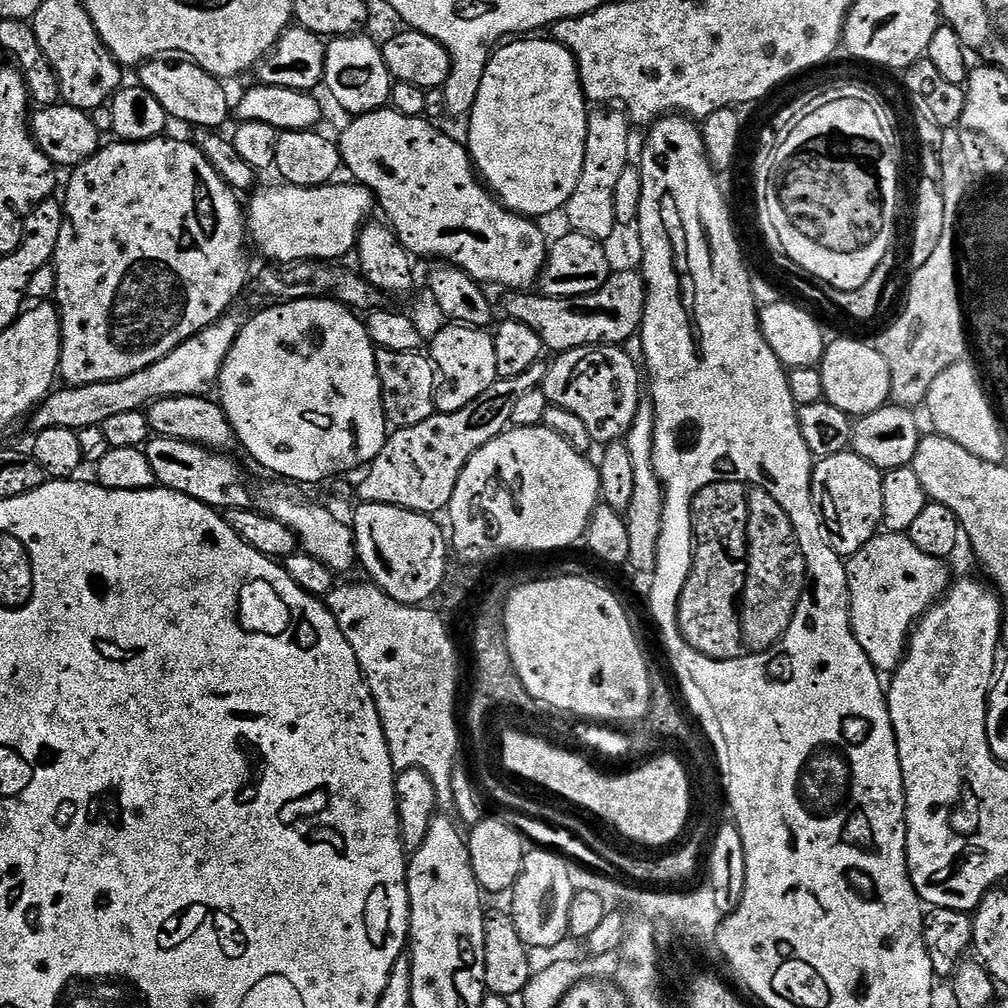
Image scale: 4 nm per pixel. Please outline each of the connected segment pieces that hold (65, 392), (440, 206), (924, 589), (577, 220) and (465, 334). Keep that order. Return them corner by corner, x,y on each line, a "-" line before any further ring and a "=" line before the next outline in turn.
225,314
215,320
208,328
203,328
186,342
179,344
174,351
166,354
158,362
146,366
137,372
131,372
126,378
103,380
97,384
87,384
85,388
60,386
47,396
31,417
33,429
74,428
103,426
106,418
113,414
126,414
126,410
135,412
147,409
157,400
171,396
202,396
217,387
220,371
238,338
242,320
233,314
=
385,106
375,109
372,112
362,113
355,118
349,119
349,124
345,126
344,133
338,136
338,143
342,153
342,164
353,181
364,185
369,192
372,193
375,203
384,207
387,223
390,225
397,238
402,242
402,246
413,257
433,256
436,262
443,262
445,265
461,268
463,272
470,278
474,278
481,285
489,286
499,284
504,290
528,290
533,287
541,279
541,273
545,269
546,261
546,242
544,244
544,236
540,233
540,228
535,219
521,216
518,212
509,212
495,195
482,183
474,165
471,155
463,143
460,144
456,140
451,140
444,132
439,132
437,125
433,121
424,116
407,116
402,114
391,106
=
887,530
873,536
866,546
847,557
846,599
852,633
877,672
895,673
904,660
916,621
943,597
949,587
950,579
944,564
941,557
918,550
907,534
=
596,106
589,111
586,126
586,154
582,174
574,194
564,204
562,216
568,219
568,228
578,234
603,242
610,238
618,225
614,214
614,189
622,178
622,170
630,167
628,151
632,148
633,125
627,112
616,106
=
449,323
430,341
430,359
438,373
438,391
435,393
435,411
462,410
478,394
496,383
495,342
493,333
483,328
469,328
466,324

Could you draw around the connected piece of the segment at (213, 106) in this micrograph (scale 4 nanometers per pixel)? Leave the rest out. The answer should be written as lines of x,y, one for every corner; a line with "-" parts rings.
157,58
145,60
139,65
139,87
154,94
158,102
162,102
162,110
173,120
181,120
184,124
197,124
200,130
220,130
230,120
230,100
224,93
219,79
211,76
201,64
195,64
187,58

